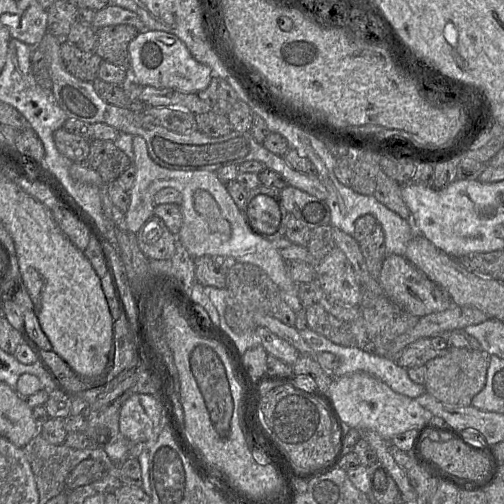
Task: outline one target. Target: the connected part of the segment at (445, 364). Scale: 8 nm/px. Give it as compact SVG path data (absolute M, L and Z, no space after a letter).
M452 347L444 356L436 357L425 364L426 392L437 400L457 406L470 406L473 398L486 384L490 355L482 350Z

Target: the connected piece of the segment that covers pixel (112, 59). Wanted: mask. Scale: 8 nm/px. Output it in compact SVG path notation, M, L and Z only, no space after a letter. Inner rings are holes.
M110 25L97 29L94 52L102 61L127 71L130 69L128 46L138 33L130 25Z

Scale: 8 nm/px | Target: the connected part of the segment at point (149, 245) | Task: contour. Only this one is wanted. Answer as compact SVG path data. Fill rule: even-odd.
M150 217L136 236L139 249L148 259L172 259L176 249L176 236L159 217Z

